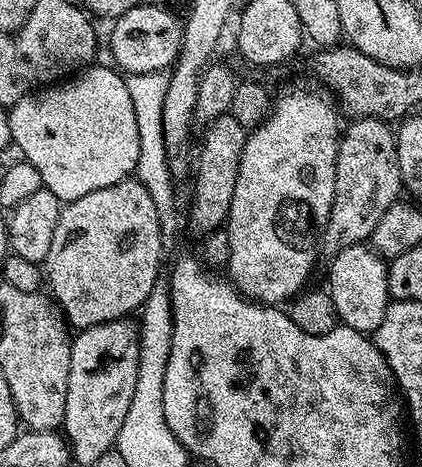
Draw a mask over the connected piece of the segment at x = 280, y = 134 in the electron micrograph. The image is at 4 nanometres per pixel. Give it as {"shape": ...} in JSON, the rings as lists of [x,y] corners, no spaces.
{"shape":[[[293,88],[278,100],[276,97],[263,123],[245,138],[239,178],[235,178],[235,194],[231,198],[227,221],[231,238],[227,276],[237,291],[254,302],[281,306],[292,301],[306,287],[305,279],[313,263],[319,260],[321,231],[327,226],[331,202],[335,198],[337,146],[343,132],[343,124],[337,121],[338,105],[324,91],[321,92]]]}

